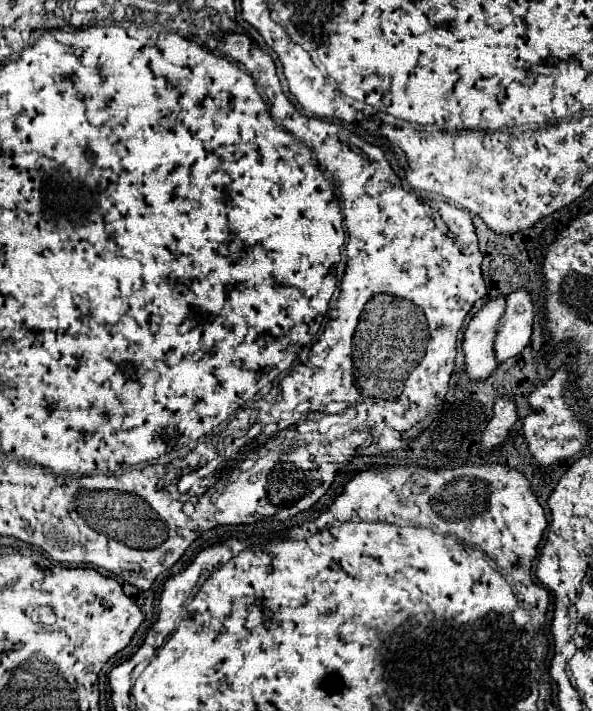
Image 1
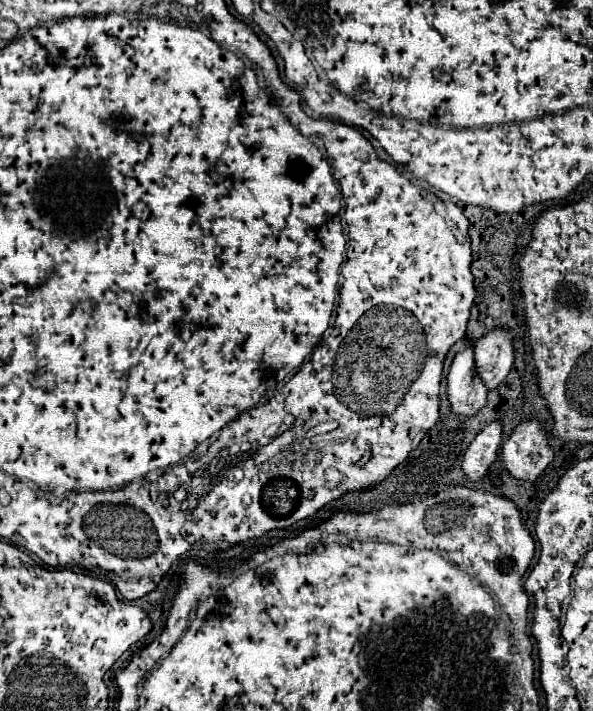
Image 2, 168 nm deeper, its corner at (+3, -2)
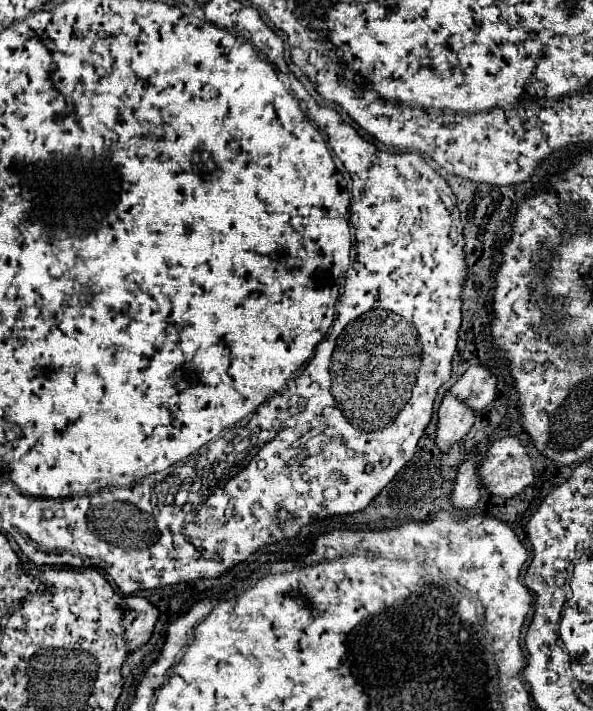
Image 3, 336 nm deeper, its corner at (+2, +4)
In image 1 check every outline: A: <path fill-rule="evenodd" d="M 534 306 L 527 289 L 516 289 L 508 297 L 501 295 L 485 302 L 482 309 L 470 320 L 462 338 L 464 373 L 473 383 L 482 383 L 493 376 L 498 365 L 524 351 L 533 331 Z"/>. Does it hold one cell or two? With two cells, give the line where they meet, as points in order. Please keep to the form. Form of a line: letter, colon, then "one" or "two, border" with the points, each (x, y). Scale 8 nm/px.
A: two, border (506, 297), (505, 307), (496, 324), (493, 340), (493, 354), (498, 364)

